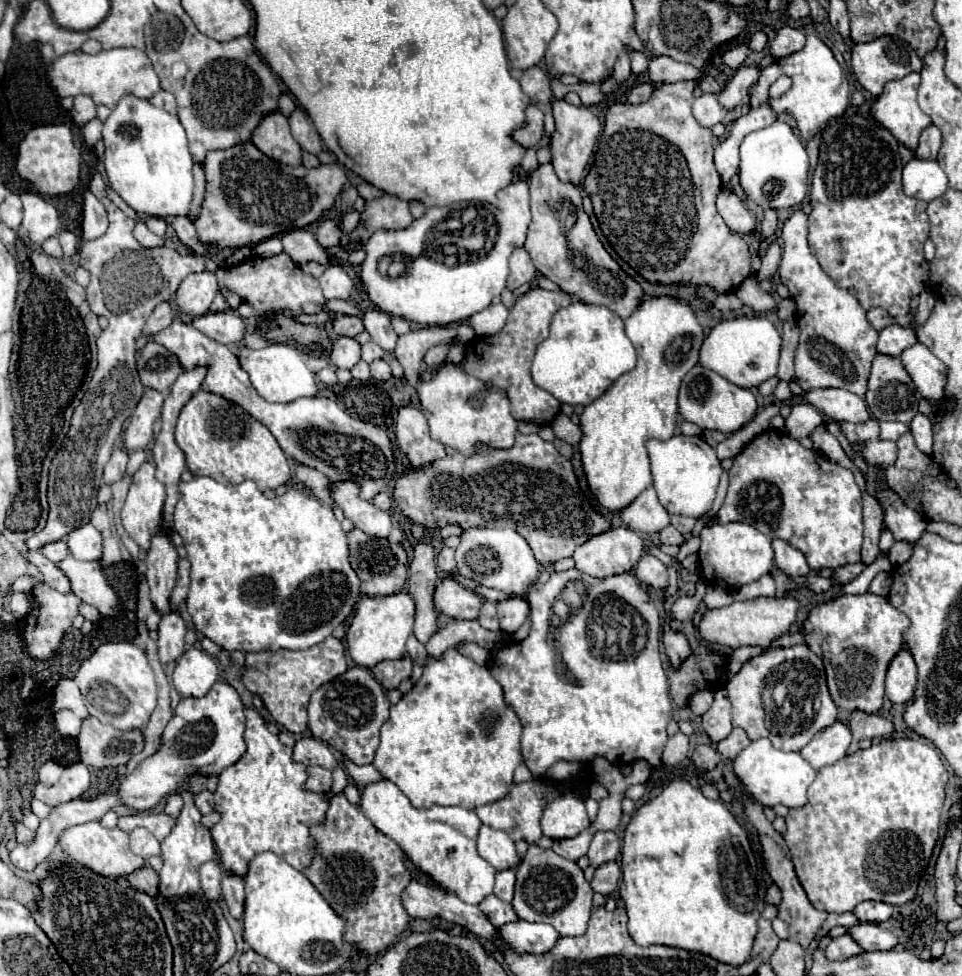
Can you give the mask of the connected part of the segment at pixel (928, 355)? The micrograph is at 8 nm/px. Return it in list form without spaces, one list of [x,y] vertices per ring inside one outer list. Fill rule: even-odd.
[[[919,340],[905,348],[905,352],[899,356],[903,362],[903,368],[909,372],[911,380],[915,382],[917,390],[923,398],[931,400],[933,404],[943,402],[943,386],[945,386],[945,364]]]

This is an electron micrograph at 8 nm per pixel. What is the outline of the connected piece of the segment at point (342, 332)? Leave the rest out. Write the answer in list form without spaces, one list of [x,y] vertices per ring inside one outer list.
[[[339,316],[339,318],[333,320],[333,332],[337,336],[349,336],[349,338],[353,338],[353,336],[361,334],[363,330],[365,330],[363,320],[357,318],[357,316]]]

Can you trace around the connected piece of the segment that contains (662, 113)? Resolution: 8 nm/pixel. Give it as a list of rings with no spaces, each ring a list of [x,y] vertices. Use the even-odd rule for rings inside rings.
[[[693,80],[657,84],[653,98],[647,104],[613,104],[607,110],[603,136],[599,140],[599,150],[595,152],[595,164],[591,166],[583,188],[593,200],[593,210],[603,236],[647,282],[711,286],[719,294],[727,294],[751,274],[751,252],[743,236],[733,234],[717,214],[715,198],[721,180],[713,166],[713,134],[709,128],[699,126],[691,114],[695,86],[697,82]]]

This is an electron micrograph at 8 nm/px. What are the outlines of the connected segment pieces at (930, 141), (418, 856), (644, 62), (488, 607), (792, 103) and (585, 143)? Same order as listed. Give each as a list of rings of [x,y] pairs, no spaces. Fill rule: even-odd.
[[[931,124],[921,132],[921,140],[919,140],[919,148],[915,150],[915,156],[923,160],[935,160],[939,148],[941,148],[941,132],[937,126]]]
[[[381,780],[381,782],[373,782],[365,786],[365,790],[361,792],[361,810],[375,824],[377,830],[393,838],[405,850],[405,854],[413,860],[417,868],[431,874],[437,884],[455,892],[463,902],[479,904],[487,894],[493,892],[495,868],[487,864],[483,858],[479,858],[477,854],[477,832],[479,832],[481,820],[477,820],[475,812],[459,808],[459,806],[437,806],[437,804],[431,808],[415,808],[409,802],[409,798],[389,780]]]
[[[635,52],[633,58],[631,58],[631,70],[633,70],[633,74],[645,72],[647,66],[649,66],[649,56],[645,52]]]
[[[483,602],[483,608],[481,608],[481,614],[479,614],[479,624],[487,630],[493,630],[497,632],[499,630],[499,620],[497,620],[497,612],[495,612],[495,602]]]
[[[807,34],[807,42],[805,42],[803,50],[789,54],[781,60],[775,60],[771,66],[761,70],[757,84],[751,88],[749,106],[757,108],[761,104],[769,104],[771,110],[777,114],[781,114],[781,112],[793,114],[797,120],[797,126],[801,130],[801,136],[805,140],[811,140],[827,126],[829,120],[841,116],[849,108],[849,82],[847,82],[843,68],[835,60],[833,52],[827,48],[827,44],[819,36]],[[779,76],[789,76],[793,80],[793,86],[781,98],[769,98],[769,86]]]
[[[565,100],[553,102],[553,116],[555,116],[555,132],[551,136],[553,168],[561,180],[581,184],[589,156],[593,154],[593,146],[597,144],[597,138],[601,134],[601,122],[587,106],[573,106],[567,104]]]

